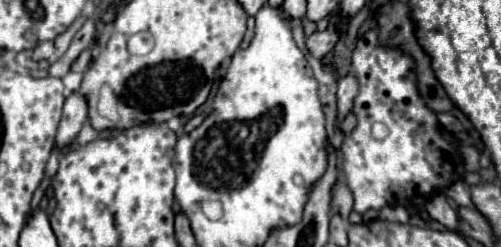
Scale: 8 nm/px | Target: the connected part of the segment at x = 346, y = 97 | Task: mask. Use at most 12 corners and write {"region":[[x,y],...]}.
{"region":[[353,74],[339,80],[337,124],[351,112],[357,96]]}

